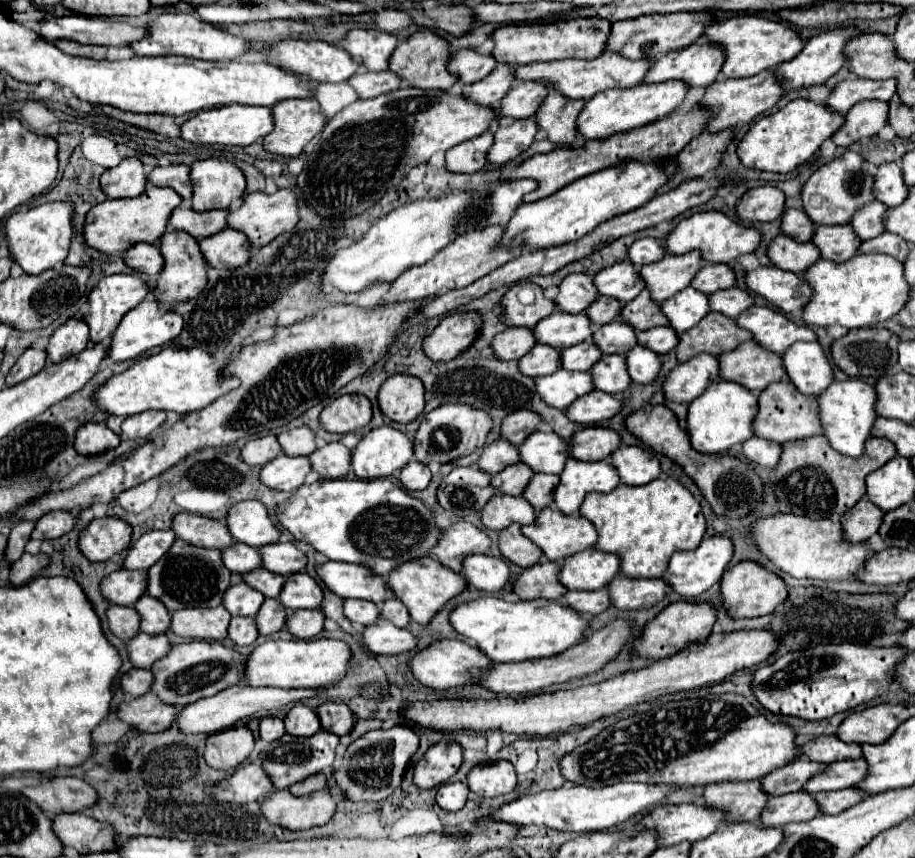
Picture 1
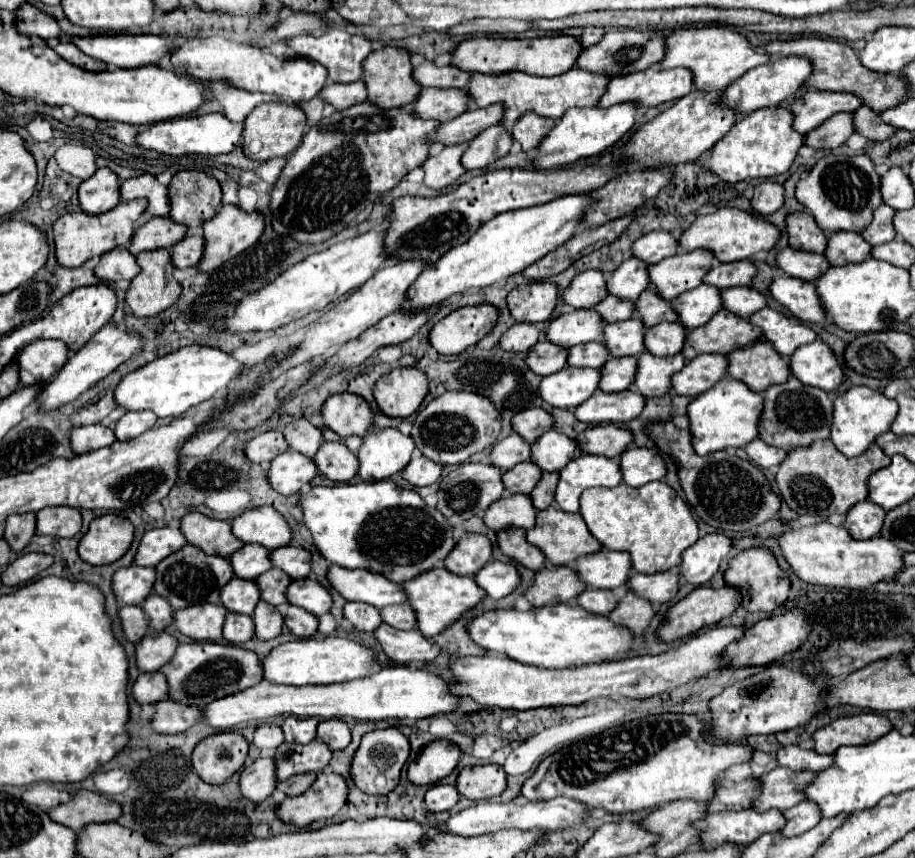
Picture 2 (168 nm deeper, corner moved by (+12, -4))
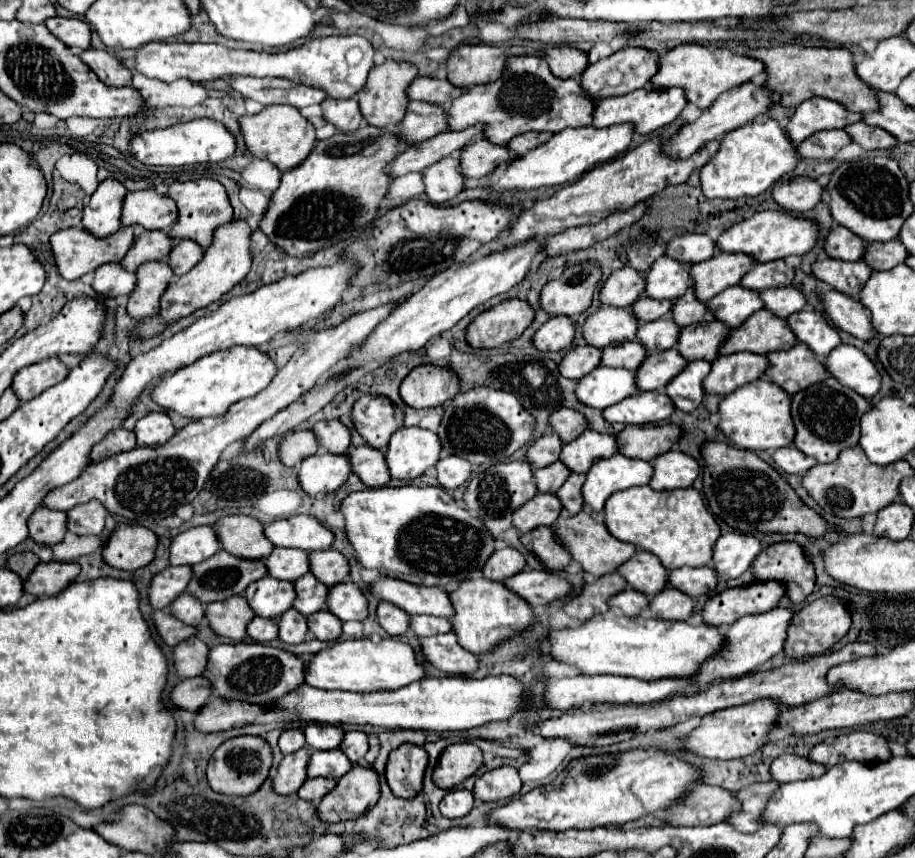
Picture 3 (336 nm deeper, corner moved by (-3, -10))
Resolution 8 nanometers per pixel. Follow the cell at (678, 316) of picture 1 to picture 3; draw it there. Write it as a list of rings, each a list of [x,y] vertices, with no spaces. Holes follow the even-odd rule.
[[[734,285],[724,289],[720,295],[712,297],[710,301],[706,301],[706,307],[712,311],[716,321],[734,329],[742,325],[748,319],[748,315],[752,315],[754,311],[760,311],[762,301],[756,291]]]

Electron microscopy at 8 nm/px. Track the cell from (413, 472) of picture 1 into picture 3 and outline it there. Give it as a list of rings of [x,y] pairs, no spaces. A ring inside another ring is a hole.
[[[450,455],[446,459],[440,459],[436,465],[436,479],[442,489],[456,489],[460,487],[472,473],[472,465],[466,459],[460,459],[456,455]]]

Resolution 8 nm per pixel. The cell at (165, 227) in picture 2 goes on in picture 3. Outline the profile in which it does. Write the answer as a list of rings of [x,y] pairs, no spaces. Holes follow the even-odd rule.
[[[140,231],[136,243],[130,247],[128,255],[124,257],[122,265],[128,271],[136,271],[146,261],[160,261],[166,259],[172,251],[174,241],[164,231]]]

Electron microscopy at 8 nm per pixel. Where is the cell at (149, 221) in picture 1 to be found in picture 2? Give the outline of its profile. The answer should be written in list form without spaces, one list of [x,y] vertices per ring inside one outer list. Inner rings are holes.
[[[133,199],[129,203],[119,203],[115,209],[103,213],[103,215],[87,215],[83,211],[79,213],[67,213],[63,217],[59,217],[53,223],[53,241],[55,241],[55,259],[59,265],[63,267],[79,267],[81,263],[99,257],[115,245],[127,245],[133,237],[135,231],[135,221],[139,219],[139,215],[143,215],[147,201],[145,199]]]

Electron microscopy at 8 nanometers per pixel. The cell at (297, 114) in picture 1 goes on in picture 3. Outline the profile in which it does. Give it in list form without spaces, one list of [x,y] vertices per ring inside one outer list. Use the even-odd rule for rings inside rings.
[[[290,105],[264,107],[258,115],[242,117],[240,125],[242,125],[244,139],[246,139],[246,147],[252,153],[252,157],[268,159],[280,171],[288,171],[288,169],[300,165],[302,159],[308,157],[308,153],[312,151],[312,147],[316,143],[314,125],[308,119],[304,119],[298,109],[294,109]]]

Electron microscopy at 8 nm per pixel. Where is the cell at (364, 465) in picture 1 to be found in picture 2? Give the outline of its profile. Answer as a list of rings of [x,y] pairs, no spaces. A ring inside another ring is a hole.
[[[381,429],[363,437],[359,457],[359,477],[363,481],[389,479],[393,473],[403,471],[411,461],[415,441],[399,429]]]

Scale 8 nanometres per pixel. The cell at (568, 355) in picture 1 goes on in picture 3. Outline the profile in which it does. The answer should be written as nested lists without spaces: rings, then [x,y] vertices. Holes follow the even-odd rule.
[[[624,341],[618,345],[610,345],[602,349],[602,365],[608,367],[624,367],[634,371],[646,357],[644,347],[638,341]]]

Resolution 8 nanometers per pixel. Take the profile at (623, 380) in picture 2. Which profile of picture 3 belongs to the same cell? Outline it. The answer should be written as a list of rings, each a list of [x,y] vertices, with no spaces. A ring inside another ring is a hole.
[[[676,349],[650,355],[644,359],[644,365],[636,369],[636,387],[640,387],[640,391],[662,389],[684,365],[686,361]]]

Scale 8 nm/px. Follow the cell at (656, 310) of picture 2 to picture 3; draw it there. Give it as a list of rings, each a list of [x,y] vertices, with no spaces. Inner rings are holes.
[[[688,289],[680,299],[672,301],[670,313],[674,323],[678,323],[678,327],[688,327],[692,323],[704,323],[714,319],[714,315],[706,309],[706,305],[694,297],[692,289]]]

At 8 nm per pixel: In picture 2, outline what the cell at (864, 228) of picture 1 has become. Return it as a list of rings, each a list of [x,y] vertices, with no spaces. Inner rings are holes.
[[[889,205],[877,207],[873,213],[871,225],[861,233],[863,239],[871,245],[883,245],[893,241],[897,235],[893,229],[893,215],[895,215],[895,209],[891,209]]]

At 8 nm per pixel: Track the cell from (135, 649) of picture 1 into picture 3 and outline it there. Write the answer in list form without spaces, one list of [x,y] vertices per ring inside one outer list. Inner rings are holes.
[[[198,637],[184,639],[174,647],[174,669],[182,679],[198,677],[206,667],[206,657],[208,647],[204,651],[204,643]]]

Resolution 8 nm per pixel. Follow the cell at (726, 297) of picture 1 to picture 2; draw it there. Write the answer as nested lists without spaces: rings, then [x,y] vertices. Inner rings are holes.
[[[731,287],[721,291],[721,297],[723,297],[723,307],[727,307],[731,313],[739,317],[749,317],[759,309],[767,307],[765,295],[761,295],[753,287]]]

